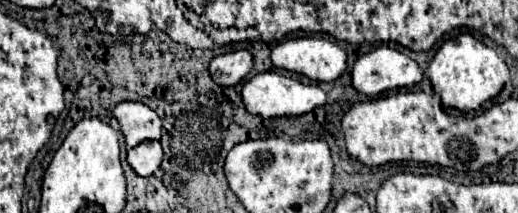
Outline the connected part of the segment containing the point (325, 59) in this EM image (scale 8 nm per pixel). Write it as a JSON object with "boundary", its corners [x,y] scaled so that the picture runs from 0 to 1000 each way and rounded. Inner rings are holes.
{"boundary":[[[579,174],[579,183],[548,192],[525,230],[521,277],[533,315],[591,352],[602,380],[645,380],[668,324],[668,249],[649,202],[625,174]]]}

